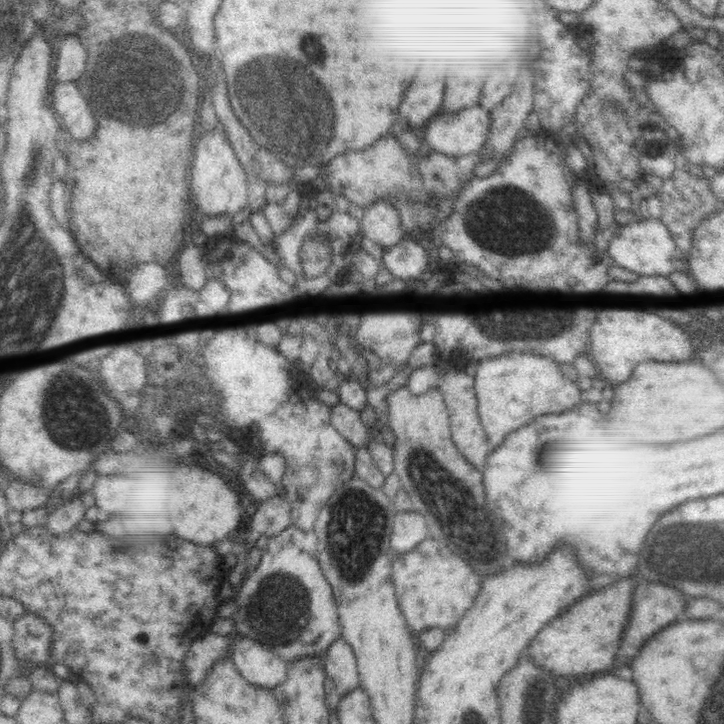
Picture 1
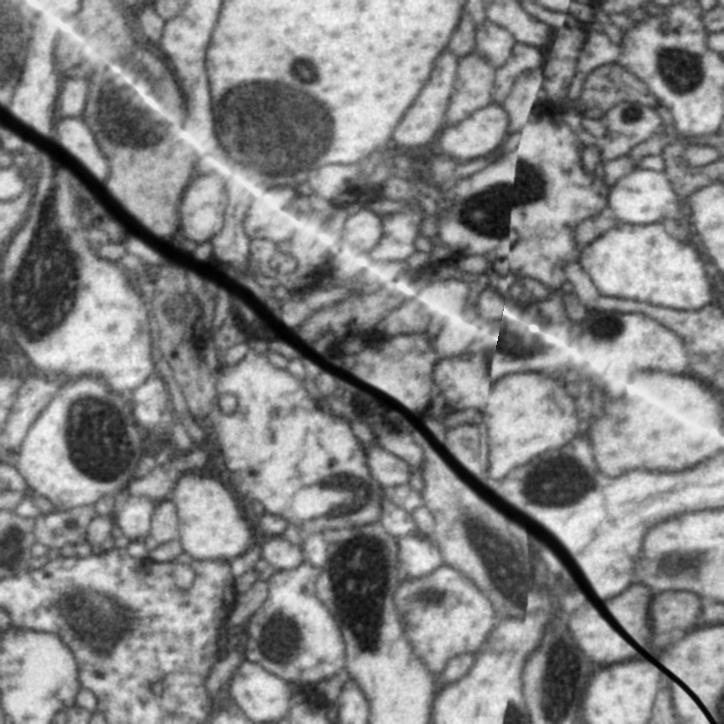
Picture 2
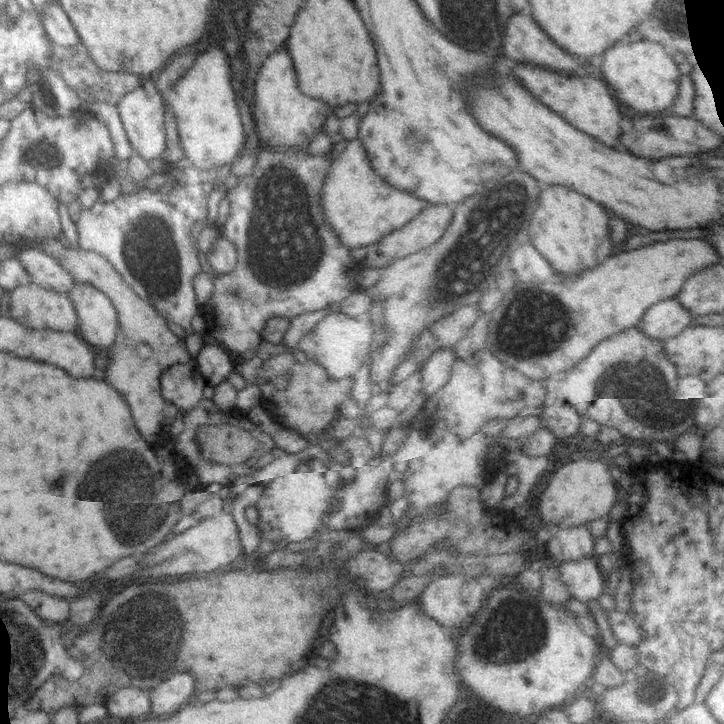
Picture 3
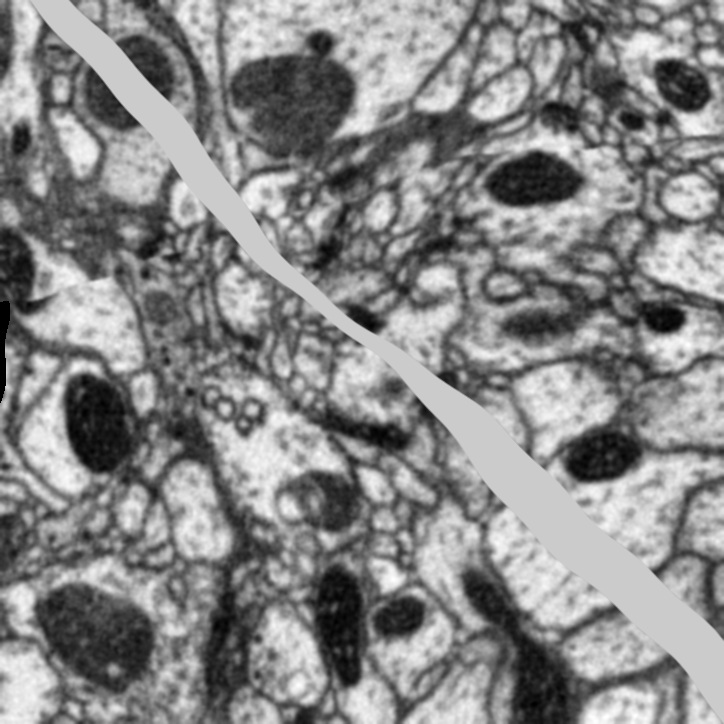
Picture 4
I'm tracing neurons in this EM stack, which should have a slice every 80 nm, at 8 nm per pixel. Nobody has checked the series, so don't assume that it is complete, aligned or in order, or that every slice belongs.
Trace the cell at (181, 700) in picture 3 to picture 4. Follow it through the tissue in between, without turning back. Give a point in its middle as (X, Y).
(78, 144)

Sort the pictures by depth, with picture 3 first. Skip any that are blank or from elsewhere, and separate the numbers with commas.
3, 1, 2, 4

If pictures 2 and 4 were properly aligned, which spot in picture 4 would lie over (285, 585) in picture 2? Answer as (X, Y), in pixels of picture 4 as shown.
(275, 604)

